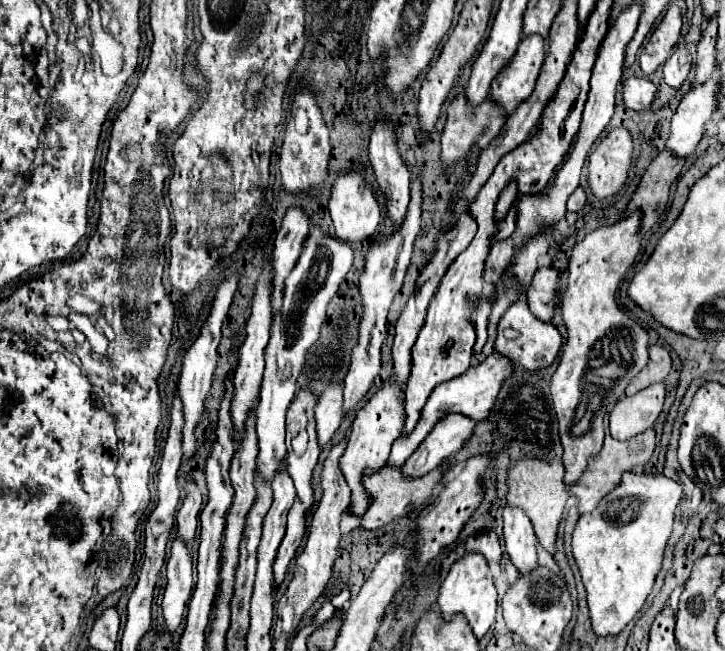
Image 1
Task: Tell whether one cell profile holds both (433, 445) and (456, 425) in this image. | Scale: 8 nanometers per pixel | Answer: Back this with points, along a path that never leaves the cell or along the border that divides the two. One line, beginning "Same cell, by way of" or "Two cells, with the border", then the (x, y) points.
Same cell, by way of (440, 435)

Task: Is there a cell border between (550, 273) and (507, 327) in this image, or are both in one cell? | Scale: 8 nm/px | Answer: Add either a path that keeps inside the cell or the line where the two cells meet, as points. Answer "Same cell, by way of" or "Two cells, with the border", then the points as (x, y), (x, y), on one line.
Two cells, with the border (524, 296), (525, 299), (527, 299), (528, 301), (530, 312), (532, 312), (532, 314), (536, 316), (538, 320), (542, 320), (542, 322), (551, 322)

